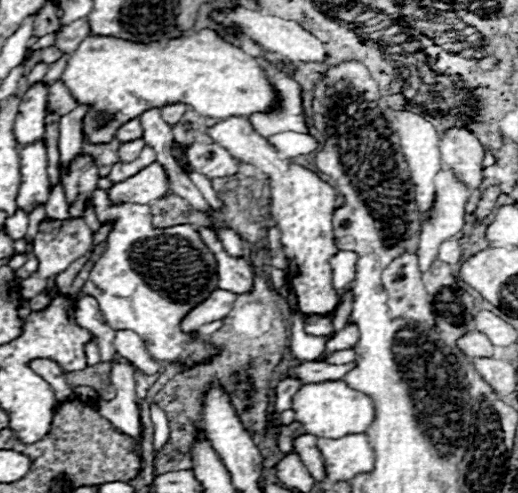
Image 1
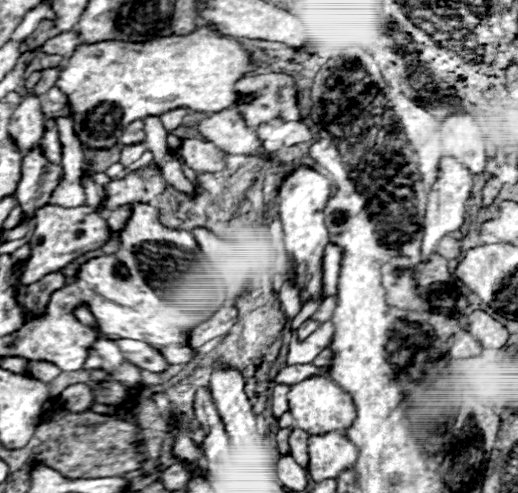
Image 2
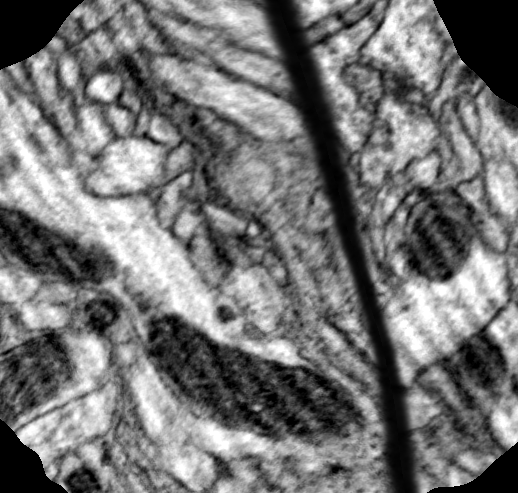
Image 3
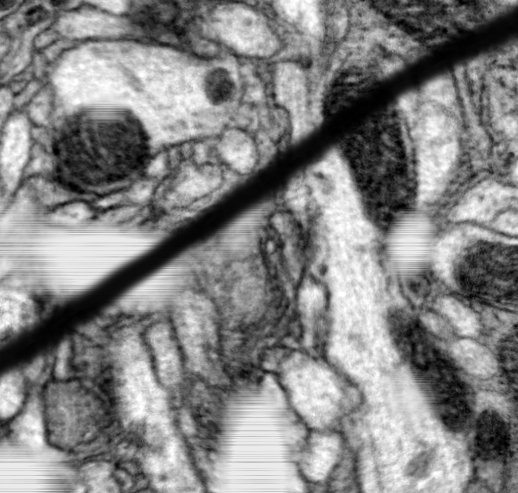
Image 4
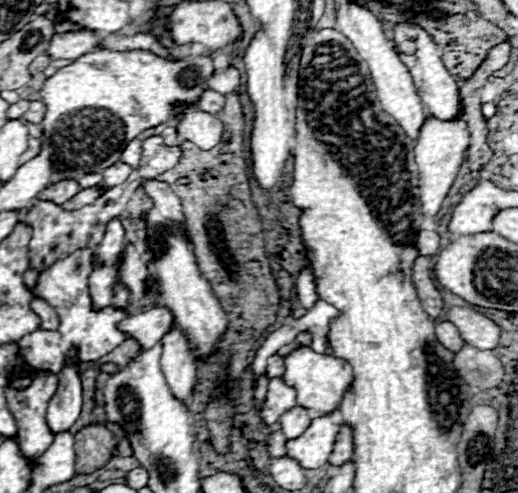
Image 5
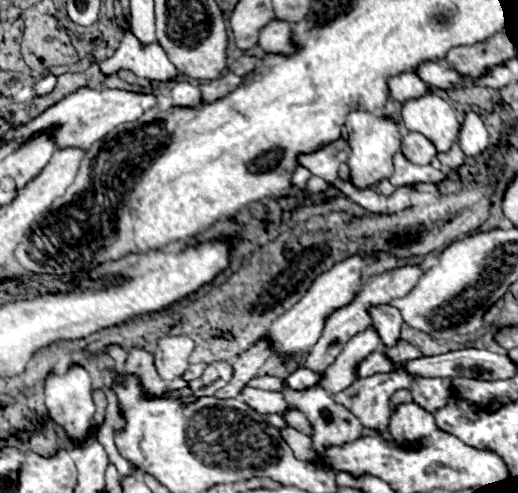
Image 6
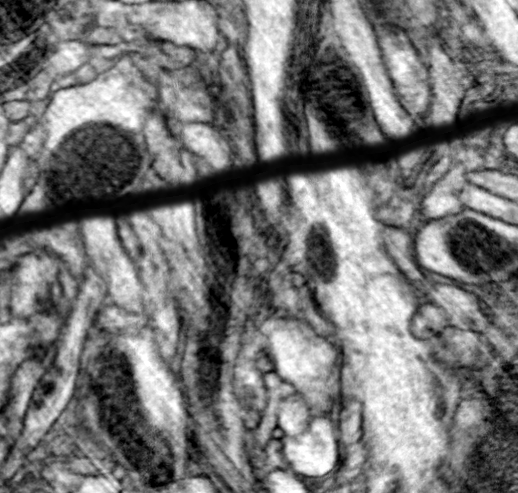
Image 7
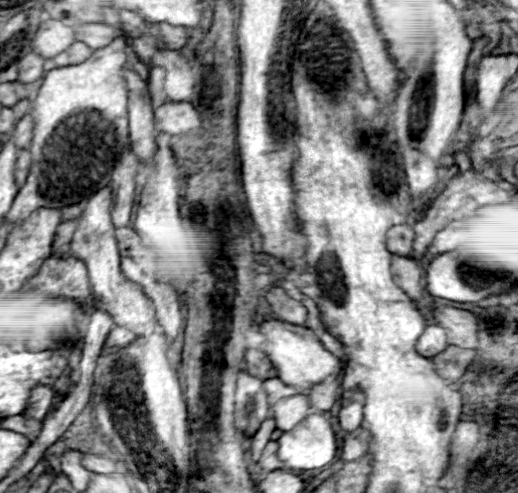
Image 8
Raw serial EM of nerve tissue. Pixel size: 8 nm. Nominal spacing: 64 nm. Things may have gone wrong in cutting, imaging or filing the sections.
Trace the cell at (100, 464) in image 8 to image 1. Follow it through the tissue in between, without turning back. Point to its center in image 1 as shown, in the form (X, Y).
(179, 488)

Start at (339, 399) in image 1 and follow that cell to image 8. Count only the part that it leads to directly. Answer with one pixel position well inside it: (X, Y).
(296, 350)

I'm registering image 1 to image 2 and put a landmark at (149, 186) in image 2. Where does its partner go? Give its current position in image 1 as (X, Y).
(146, 187)

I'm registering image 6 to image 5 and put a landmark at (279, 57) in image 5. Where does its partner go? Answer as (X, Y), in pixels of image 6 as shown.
(70, 296)

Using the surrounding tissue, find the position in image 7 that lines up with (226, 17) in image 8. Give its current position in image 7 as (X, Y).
(230, 37)

